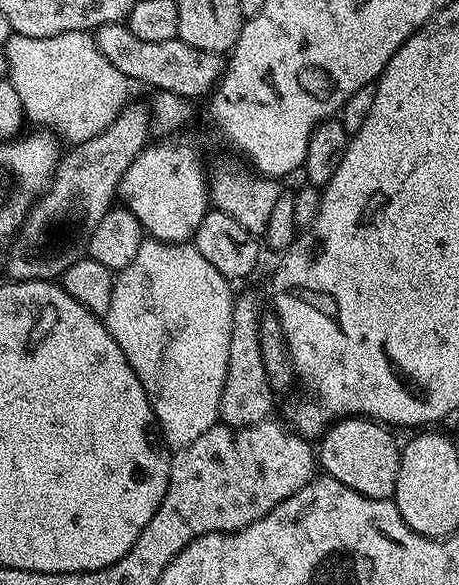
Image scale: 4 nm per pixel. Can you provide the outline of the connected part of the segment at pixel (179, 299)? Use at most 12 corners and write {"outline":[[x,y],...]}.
{"outline":[[144,238],[105,322],[162,442],[220,422],[235,304],[190,242]]}

